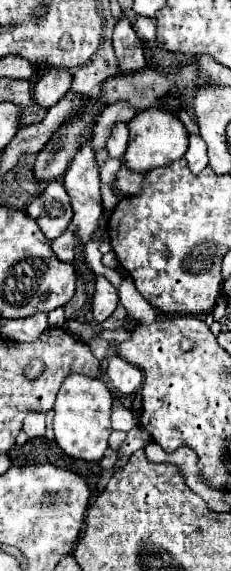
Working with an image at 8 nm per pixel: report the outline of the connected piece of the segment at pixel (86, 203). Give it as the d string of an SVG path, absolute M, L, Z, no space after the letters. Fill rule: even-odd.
M89 139L83 141L81 149L77 151L77 157L73 157L65 177L63 177L63 187L67 191L67 195L71 197L71 207L73 207L73 229L75 229L75 237L77 241L85 247L93 233L99 229L99 219L101 219L101 213L103 213L103 205L101 205L101 193L99 193L99 187L101 187L101 181L99 181L99 167L97 167L97 161L95 161L95 155L93 155L93 149L89 149Z

